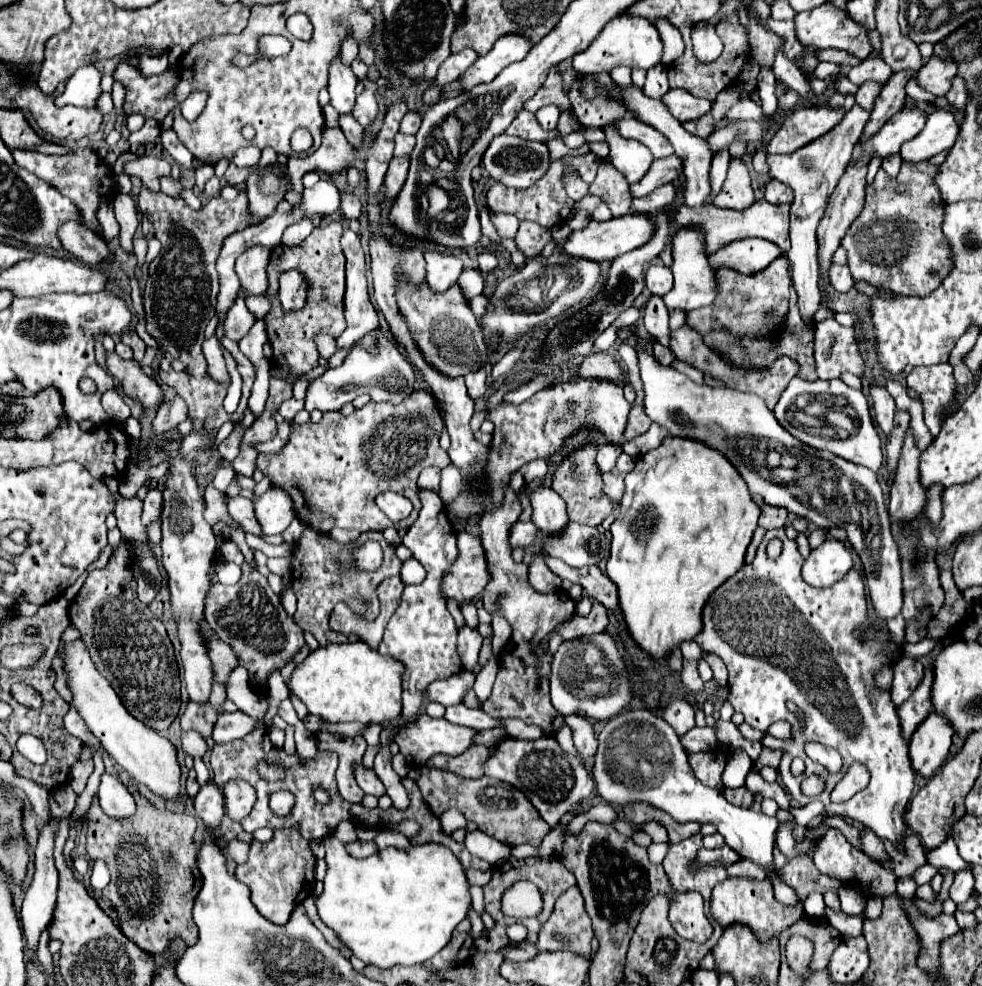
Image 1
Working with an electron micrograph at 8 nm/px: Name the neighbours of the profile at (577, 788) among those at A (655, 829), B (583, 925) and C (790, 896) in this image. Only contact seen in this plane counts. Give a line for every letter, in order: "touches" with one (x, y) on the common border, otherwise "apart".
A: apart
B: apart
C: touches (594, 785)

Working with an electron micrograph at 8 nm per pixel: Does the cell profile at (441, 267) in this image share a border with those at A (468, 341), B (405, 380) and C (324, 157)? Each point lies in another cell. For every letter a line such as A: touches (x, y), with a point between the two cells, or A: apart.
A: touches (437, 290)
B: apart
C: apart

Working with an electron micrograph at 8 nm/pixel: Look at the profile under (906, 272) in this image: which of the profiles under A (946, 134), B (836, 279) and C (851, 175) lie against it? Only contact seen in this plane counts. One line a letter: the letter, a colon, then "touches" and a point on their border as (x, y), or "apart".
A: touches (914, 161)
B: touches (850, 273)
C: touches (857, 216)

